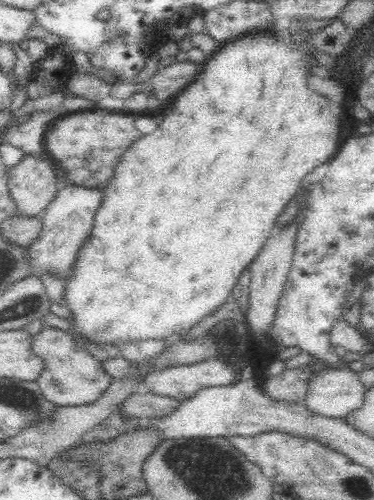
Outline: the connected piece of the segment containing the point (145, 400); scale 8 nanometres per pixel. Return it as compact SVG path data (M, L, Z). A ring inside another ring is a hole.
M137 391L129 394L119 405L123 415L142 419L160 418L179 407L181 400L155 395L149 391Z

